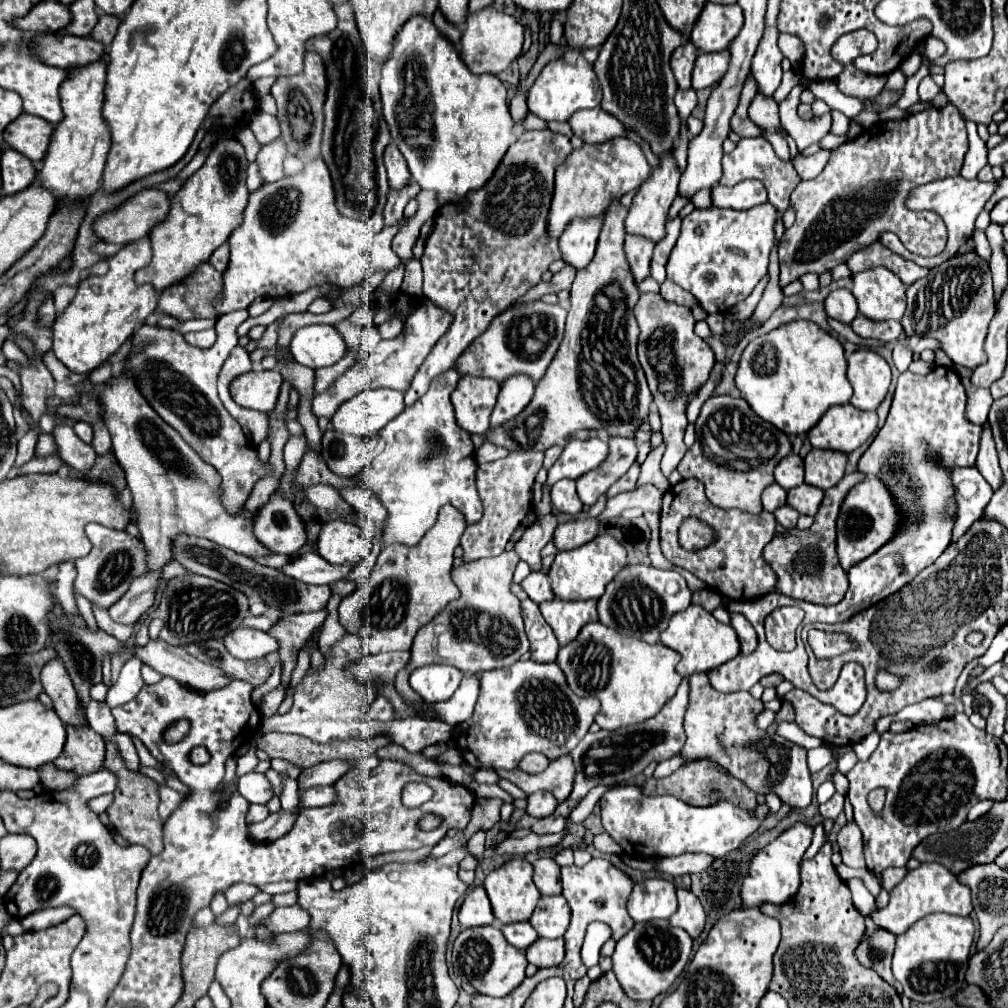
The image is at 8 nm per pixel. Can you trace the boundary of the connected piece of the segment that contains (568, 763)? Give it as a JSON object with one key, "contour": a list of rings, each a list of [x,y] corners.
{"contour":[[[570,754],[560,756],[558,760],[550,762],[550,766],[544,772],[538,772],[538,774],[528,774],[528,772],[522,772],[520,768],[498,772],[500,778],[514,782],[528,796],[538,792],[538,790],[548,790],[556,796],[558,802],[562,802],[570,796],[572,784],[574,784],[574,774],[576,774],[576,768],[574,768]]]}

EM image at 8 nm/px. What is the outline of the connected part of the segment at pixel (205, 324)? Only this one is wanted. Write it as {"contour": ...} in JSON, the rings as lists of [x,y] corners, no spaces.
{"contour":[[[193,319],[186,322],[180,323],[177,327],[173,328],[182,335],[188,332],[201,331],[209,328],[214,328],[216,325],[216,320],[212,319]]]}

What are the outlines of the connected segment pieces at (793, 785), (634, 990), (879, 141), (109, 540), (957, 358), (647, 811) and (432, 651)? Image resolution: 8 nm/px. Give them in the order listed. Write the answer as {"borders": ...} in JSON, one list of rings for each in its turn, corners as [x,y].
{"borders":[[[[706,672],[690,676],[690,692],[692,692],[692,704],[688,706],[688,712],[684,718],[684,730],[688,734],[688,740],[684,748],[680,750],[680,756],[684,758],[684,762],[696,762],[696,760],[716,762],[734,778],[744,782],[746,788],[750,788],[752,792],[764,794],[764,796],[772,792],[782,800],[782,804],[788,804],[790,808],[806,808],[812,802],[814,788],[812,788],[812,778],[806,764],[806,750],[780,736],[770,736],[766,730],[760,730],[756,726],[756,716],[764,710],[762,700],[752,698],[748,692],[722,694],[712,688]]],[[[652,920],[652,922],[644,922],[644,924],[634,924],[634,928],[616,942],[616,950],[612,954],[612,972],[616,974],[620,986],[624,988],[624,992],[630,998],[652,1000],[660,992],[666,992],[670,988],[670,984],[676,980],[676,976],[684,970],[690,950],[692,950],[692,938],[688,936],[688,932],[684,932],[680,928],[672,928],[668,924],[668,920]]],[[[952,104],[896,122],[876,122],[852,142],[840,144],[826,168],[814,180],[800,182],[792,192],[790,204],[796,210],[796,222],[780,240],[778,286],[784,288],[806,272],[832,270],[886,230],[894,232],[914,254],[940,254],[946,246],[944,222],[938,216],[908,212],[904,200],[916,186],[958,176],[966,152],[964,120]]],[[[88,524],[86,536],[92,542],[92,552],[75,562],[77,575],[74,580],[74,592],[82,594],[90,604],[108,610],[126,594],[130,582],[144,574],[146,568],[144,544],[142,540],[132,538],[128,532],[104,528],[100,524]]],[[[968,252],[968,256],[954,256],[954,258],[946,260],[944,264],[932,268],[932,272],[926,278],[916,280],[908,288],[906,294],[908,294],[908,306],[900,320],[906,336],[928,336],[928,338],[938,340],[944,354],[958,366],[976,368],[984,362],[982,346],[984,346],[984,336],[986,336],[988,324],[994,316],[994,296],[992,296],[990,266],[976,252]]],[[[616,786],[600,798],[602,826],[622,846],[624,854],[634,858],[666,858],[684,852],[708,852],[716,858],[724,858],[736,850],[748,836],[752,836],[762,820],[768,816],[768,806],[756,806],[756,814],[750,816],[732,802],[720,798],[718,802],[696,808],[674,796],[648,798],[638,786]]],[[[514,550],[502,552],[496,558],[476,560],[472,564],[462,564],[452,570],[452,580],[458,584],[462,596],[452,602],[432,624],[420,628],[410,650],[410,661],[395,679],[395,688],[404,702],[416,708],[416,716],[424,720],[440,720],[424,704],[422,697],[409,684],[409,676],[414,668],[426,664],[448,664],[462,670],[462,674],[480,674],[494,668],[504,668],[520,660],[524,652],[530,650],[530,642],[524,632],[524,622],[520,616],[520,600],[510,592],[512,574],[520,558]]]]}

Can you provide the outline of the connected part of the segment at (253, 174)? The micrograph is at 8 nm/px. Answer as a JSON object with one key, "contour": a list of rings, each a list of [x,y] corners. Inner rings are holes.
{"contour":[[[252,162],[250,166],[248,166],[248,178],[246,178],[246,188],[248,188],[248,192],[252,194],[252,192],[256,192],[258,188],[260,188],[262,184],[260,184],[260,174],[256,172],[256,162]]]}

